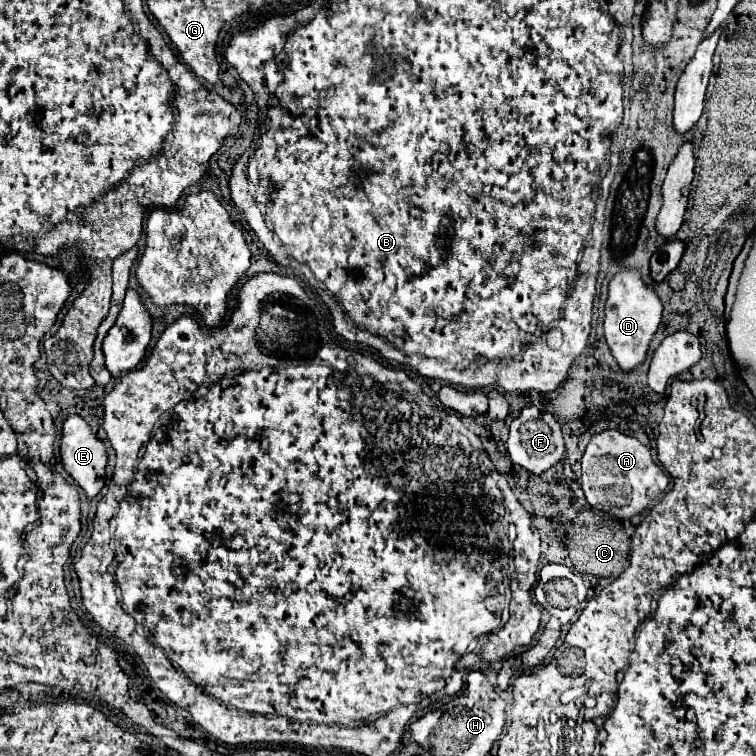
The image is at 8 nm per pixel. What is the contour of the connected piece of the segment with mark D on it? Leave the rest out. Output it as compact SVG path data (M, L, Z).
M621 270L609 282L609 298L605 304L605 338L621 370L637 368L645 356L655 330L661 324L663 304L653 288L649 288L639 270Z

